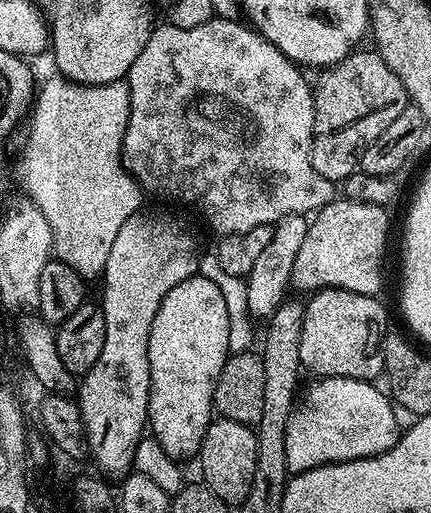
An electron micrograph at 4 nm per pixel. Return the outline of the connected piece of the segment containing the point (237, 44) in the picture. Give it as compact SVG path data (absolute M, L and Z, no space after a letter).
M212 18L205 26L193 26L193 30L181 30L170 22L152 27L145 50L137 54L137 62L125 77L129 86L129 122L123 139L123 167L131 173L144 193L168 196L183 204L192 204L207 219L207 224L220 237L232 236L253 230L257 226L274 226L286 216L314 214L336 199L337 188L332 181L321 178L313 170L311 143L313 142L313 118L315 117L315 94L312 81L306 80L304 69L281 54L277 46L264 39L246 23L238 24L235 18Z

